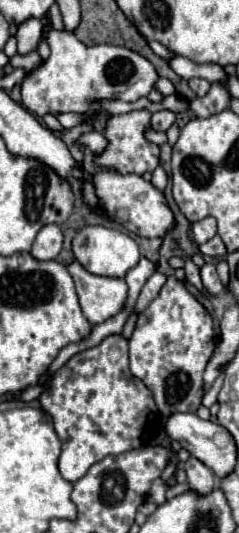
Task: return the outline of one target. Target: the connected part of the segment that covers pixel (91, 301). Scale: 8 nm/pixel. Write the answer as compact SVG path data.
M78 261L68 265L68 273L76 283L76 293L80 297L80 307L86 319L96 325L116 315L126 301L126 281L118 277L102 277L88 273Z

